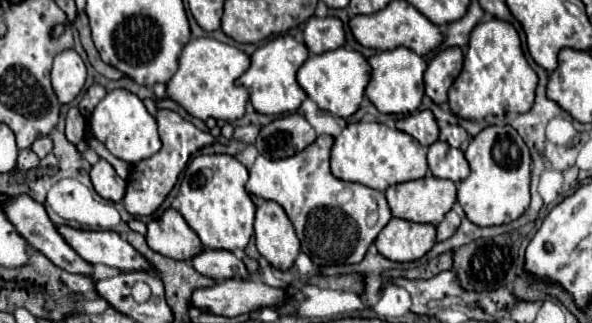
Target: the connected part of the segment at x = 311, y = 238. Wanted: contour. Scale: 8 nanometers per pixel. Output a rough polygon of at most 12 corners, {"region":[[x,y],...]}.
{"region":[[333,137],[259,155],[249,193],[285,209],[317,267],[359,263],[383,191],[333,177]]}

